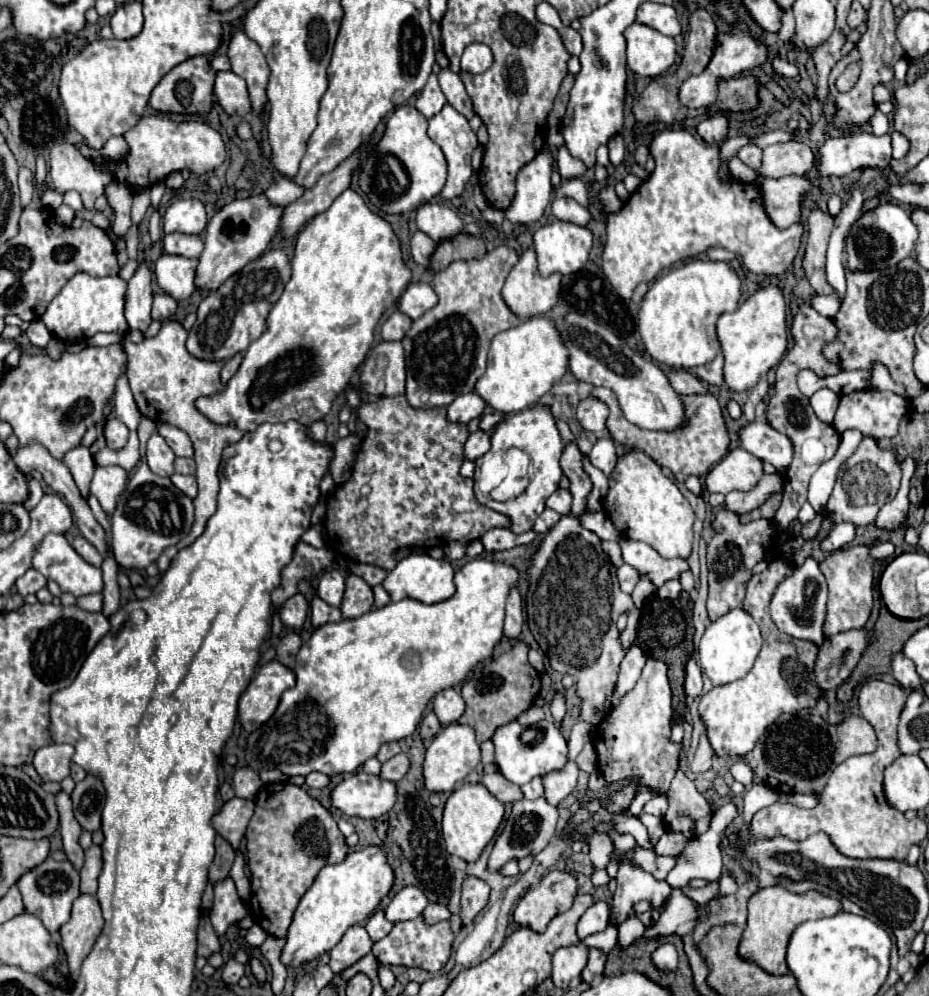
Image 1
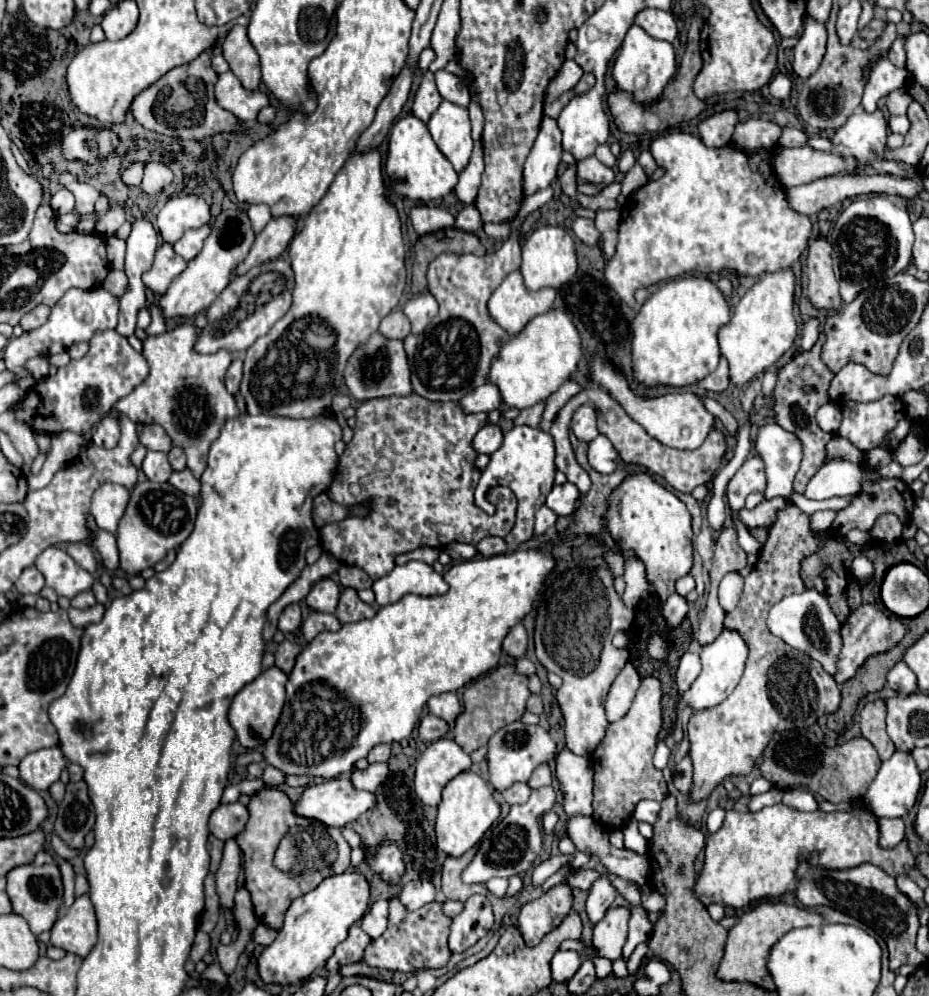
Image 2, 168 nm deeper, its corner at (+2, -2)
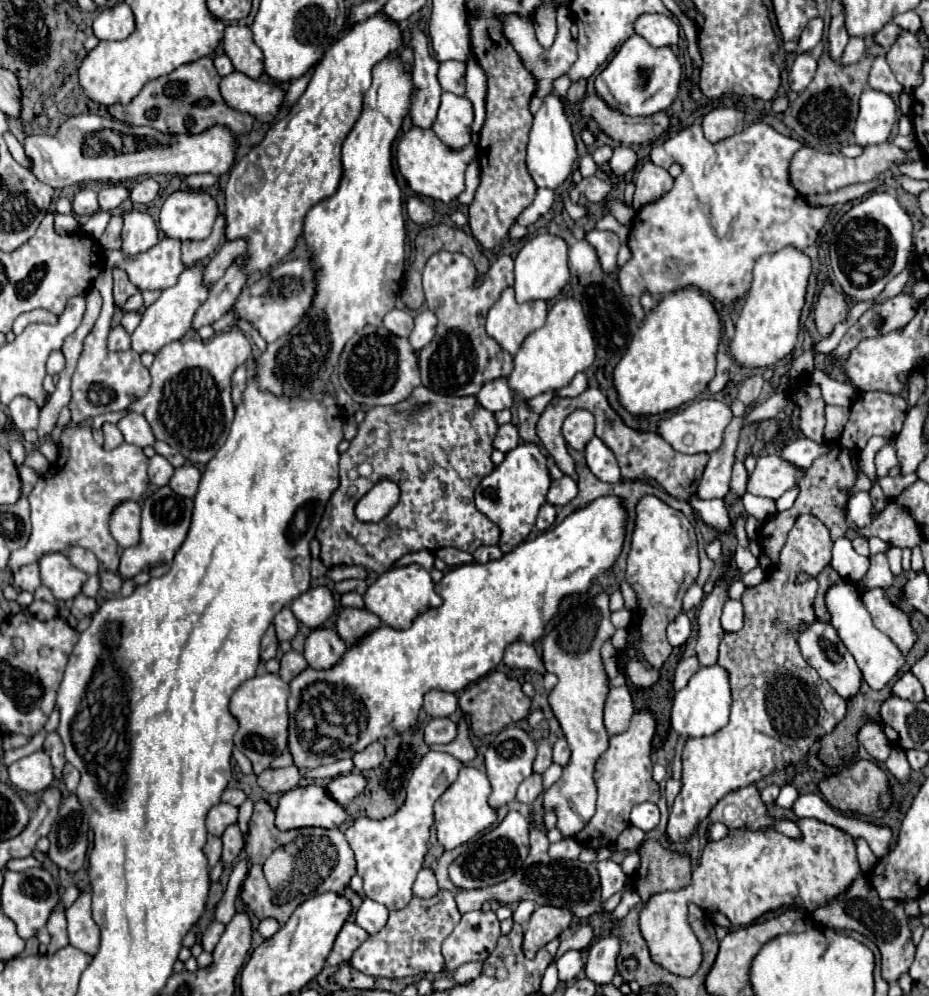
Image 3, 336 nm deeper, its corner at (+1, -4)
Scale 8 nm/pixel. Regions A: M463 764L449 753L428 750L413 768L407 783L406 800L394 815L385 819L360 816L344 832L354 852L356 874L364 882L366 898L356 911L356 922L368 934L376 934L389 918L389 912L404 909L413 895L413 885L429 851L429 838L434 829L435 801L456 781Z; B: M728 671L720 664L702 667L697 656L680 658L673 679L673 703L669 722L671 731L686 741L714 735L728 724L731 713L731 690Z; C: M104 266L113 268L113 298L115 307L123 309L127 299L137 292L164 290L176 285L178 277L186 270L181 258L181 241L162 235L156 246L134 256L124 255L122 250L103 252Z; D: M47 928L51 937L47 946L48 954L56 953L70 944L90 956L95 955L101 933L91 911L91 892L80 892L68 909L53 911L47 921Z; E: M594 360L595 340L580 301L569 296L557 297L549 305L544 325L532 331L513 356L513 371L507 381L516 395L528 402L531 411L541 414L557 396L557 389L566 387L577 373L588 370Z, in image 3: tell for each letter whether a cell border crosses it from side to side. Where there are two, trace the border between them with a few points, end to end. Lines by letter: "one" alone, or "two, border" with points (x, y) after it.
A: two, border (366, 898), (371, 898), (383, 904), (389, 911)
B: two, border (700, 666), (687, 683), (674, 692)
C: two, border (113, 268), (120, 268), (139, 291)
D: two, border (64, 911), (66, 934), (69, 943)
E: two, border (556, 390), (554, 388), (545, 390), (527, 401)

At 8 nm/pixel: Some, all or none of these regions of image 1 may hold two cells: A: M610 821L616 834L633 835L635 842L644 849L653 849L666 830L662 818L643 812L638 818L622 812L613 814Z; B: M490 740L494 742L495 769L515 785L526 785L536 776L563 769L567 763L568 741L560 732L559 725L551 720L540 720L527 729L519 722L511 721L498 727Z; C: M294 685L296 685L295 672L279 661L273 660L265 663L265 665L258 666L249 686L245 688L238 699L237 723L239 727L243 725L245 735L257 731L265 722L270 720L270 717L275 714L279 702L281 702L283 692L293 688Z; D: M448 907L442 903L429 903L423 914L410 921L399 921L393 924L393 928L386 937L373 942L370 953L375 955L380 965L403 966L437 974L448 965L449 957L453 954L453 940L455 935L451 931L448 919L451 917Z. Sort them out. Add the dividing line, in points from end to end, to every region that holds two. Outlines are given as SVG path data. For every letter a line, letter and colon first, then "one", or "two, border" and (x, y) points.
A: two, border (638, 817), (646, 829), (649, 841), (653, 846)
B: one
C: one
D: two, border (422, 914), (422, 917), (430, 923), (444, 919), (447, 920)

